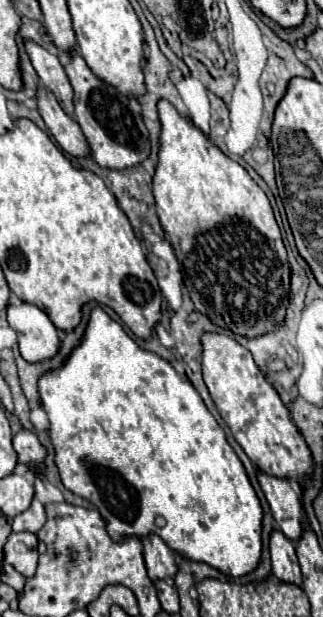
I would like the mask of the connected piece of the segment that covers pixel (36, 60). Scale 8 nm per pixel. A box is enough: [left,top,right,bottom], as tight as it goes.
[24,41,74,115]

